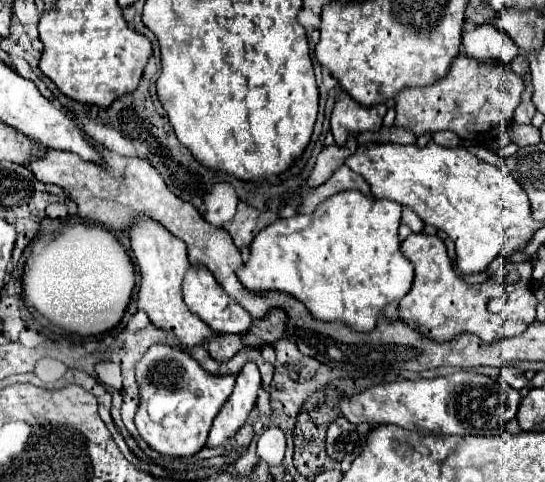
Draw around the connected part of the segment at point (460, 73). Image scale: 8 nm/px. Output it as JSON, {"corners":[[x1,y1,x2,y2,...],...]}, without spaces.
{"corners":[[459,52,445,78,423,88,403,88,395,96,395,126,409,128,417,136,451,130,463,140,477,140,477,136,491,130,497,122,509,122,513,118,523,90,525,84,521,76,515,74,509,64,479,62]]}

